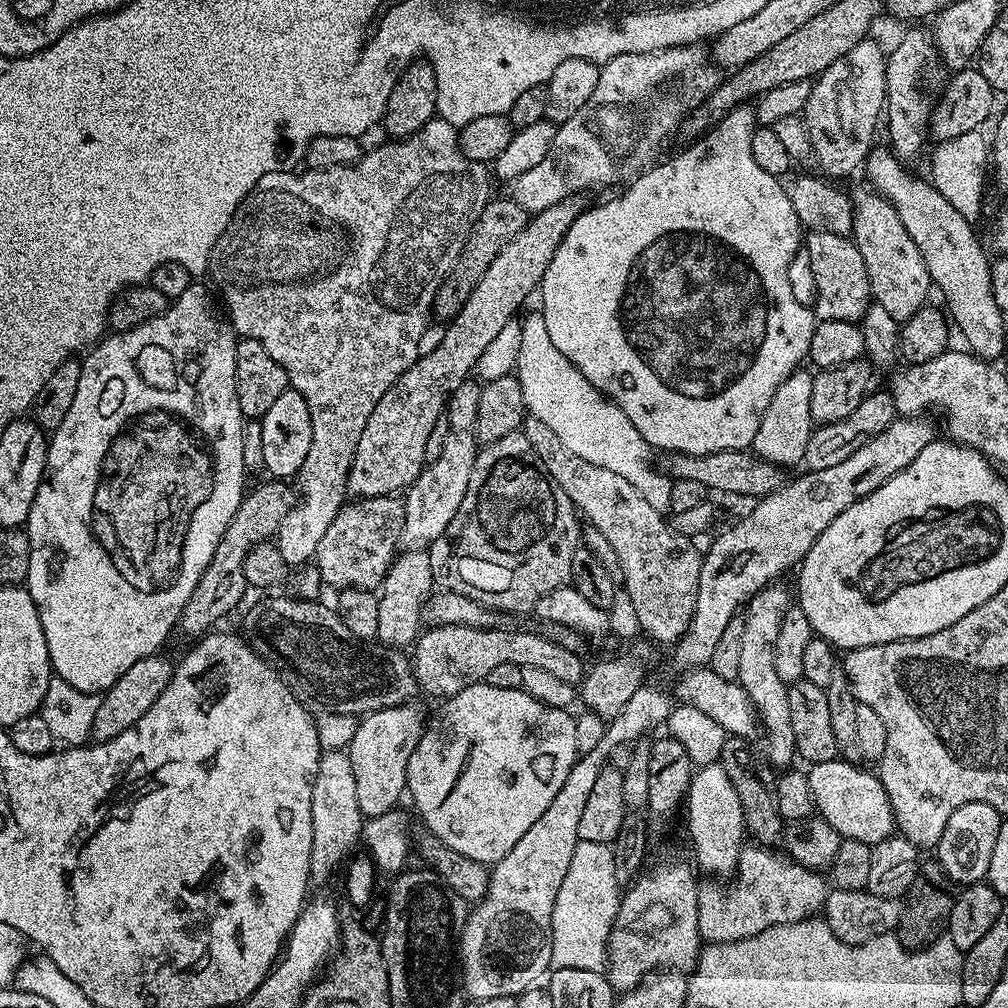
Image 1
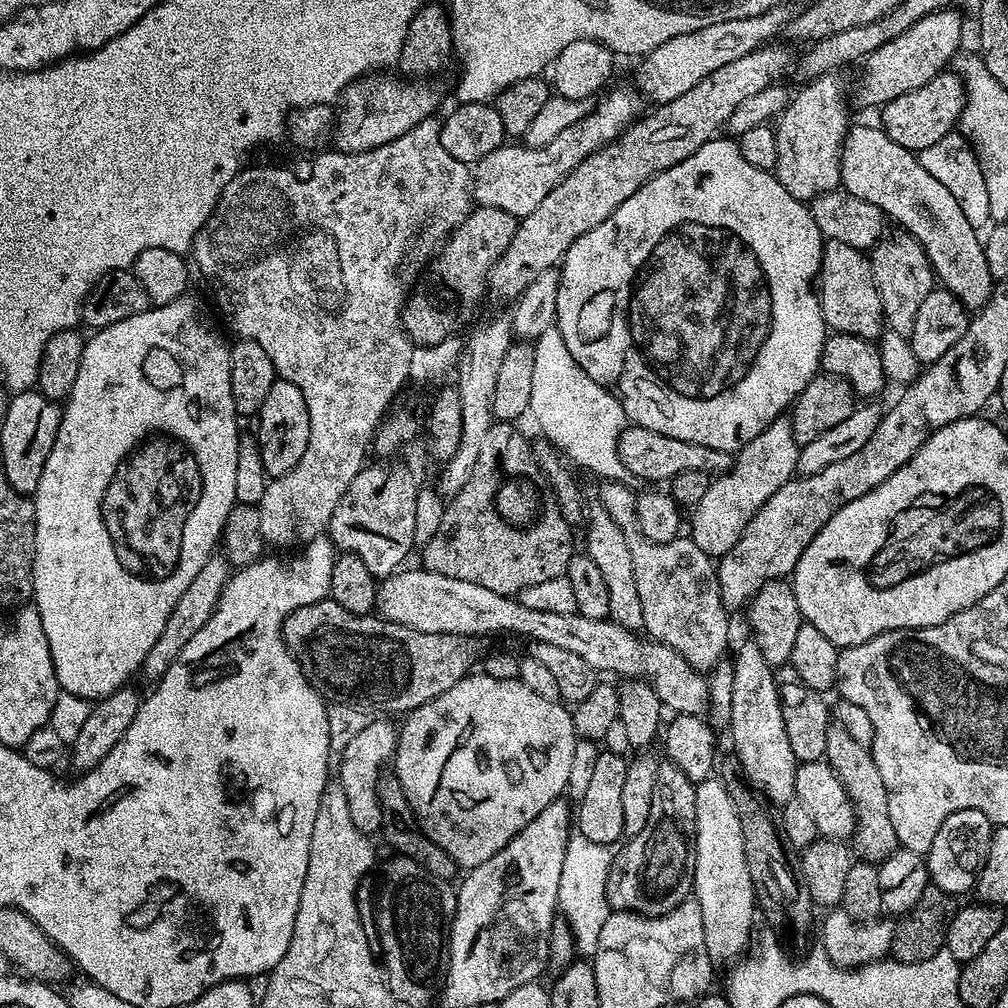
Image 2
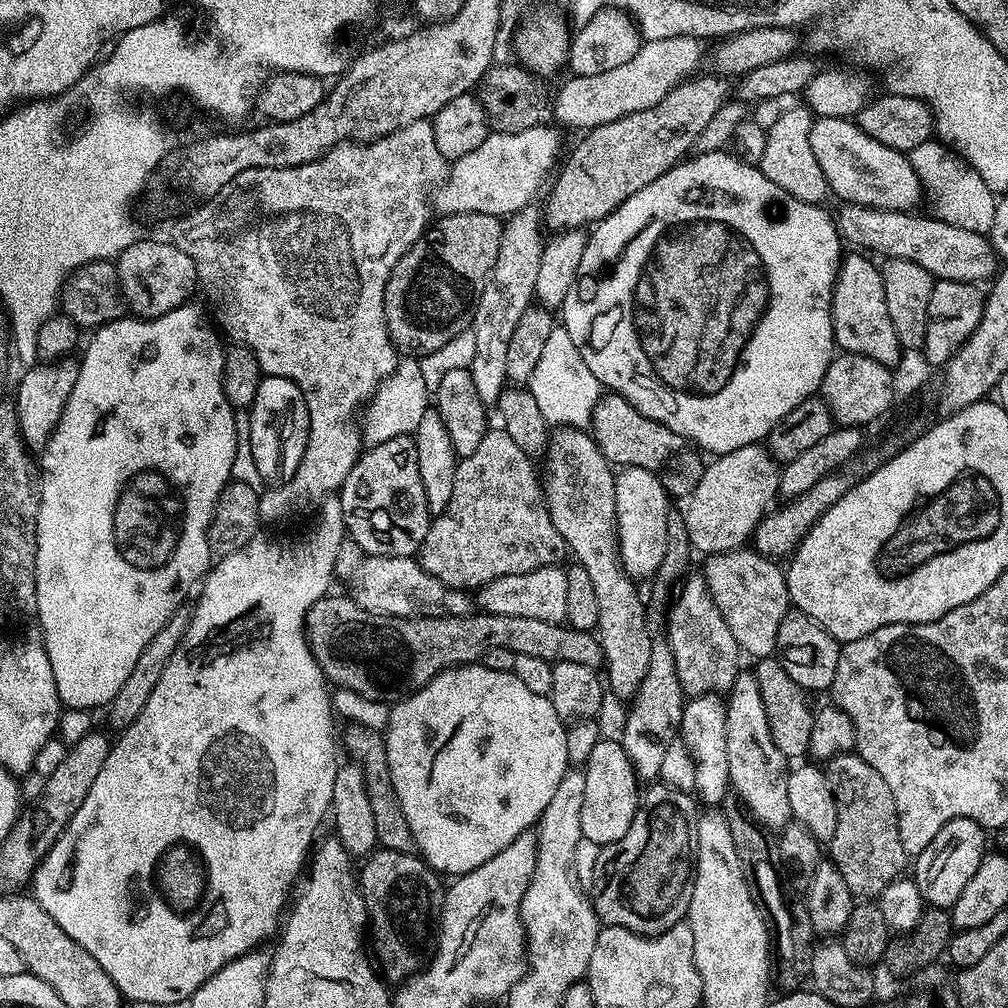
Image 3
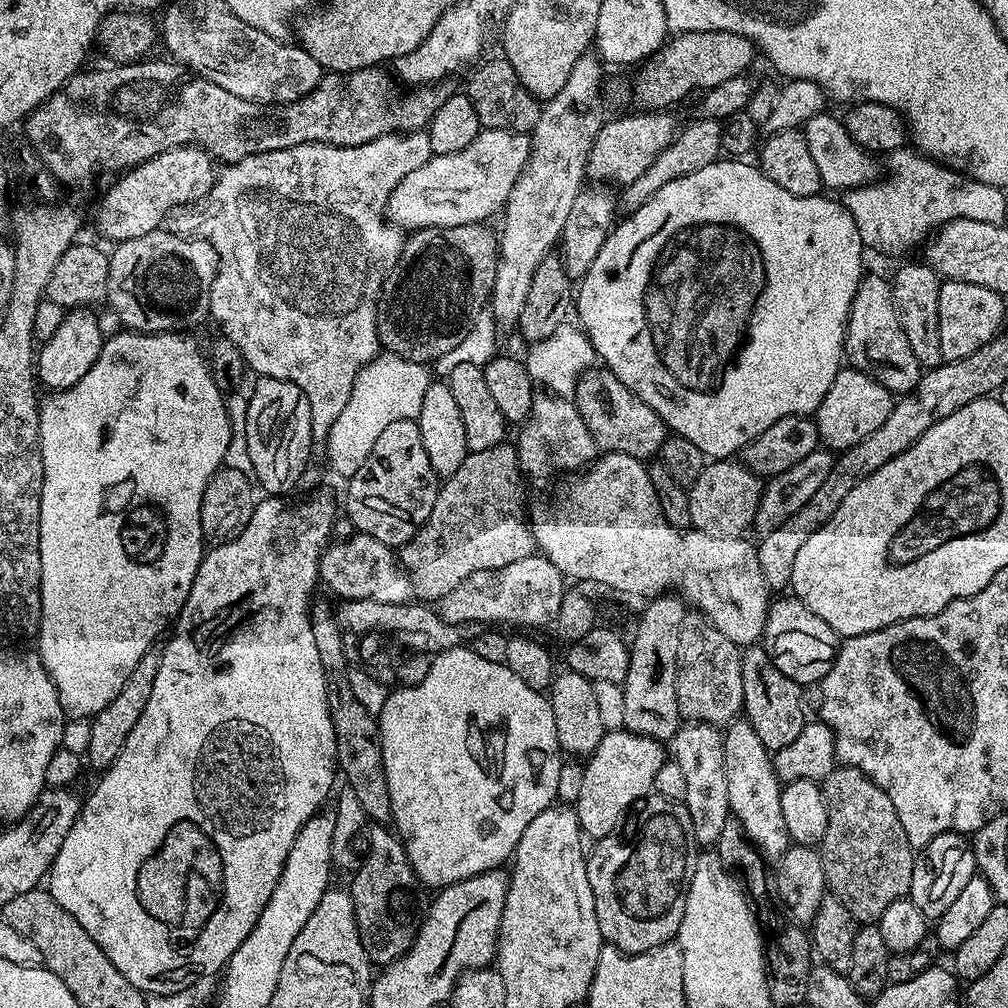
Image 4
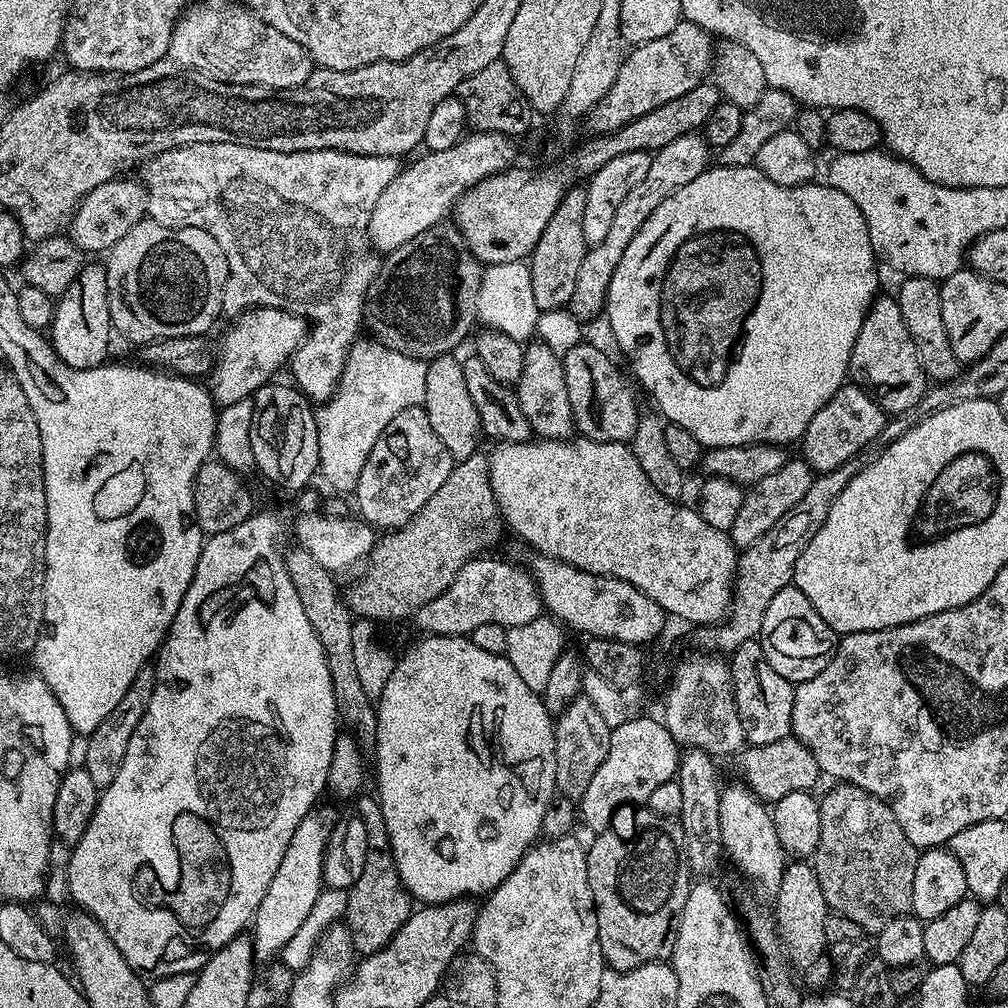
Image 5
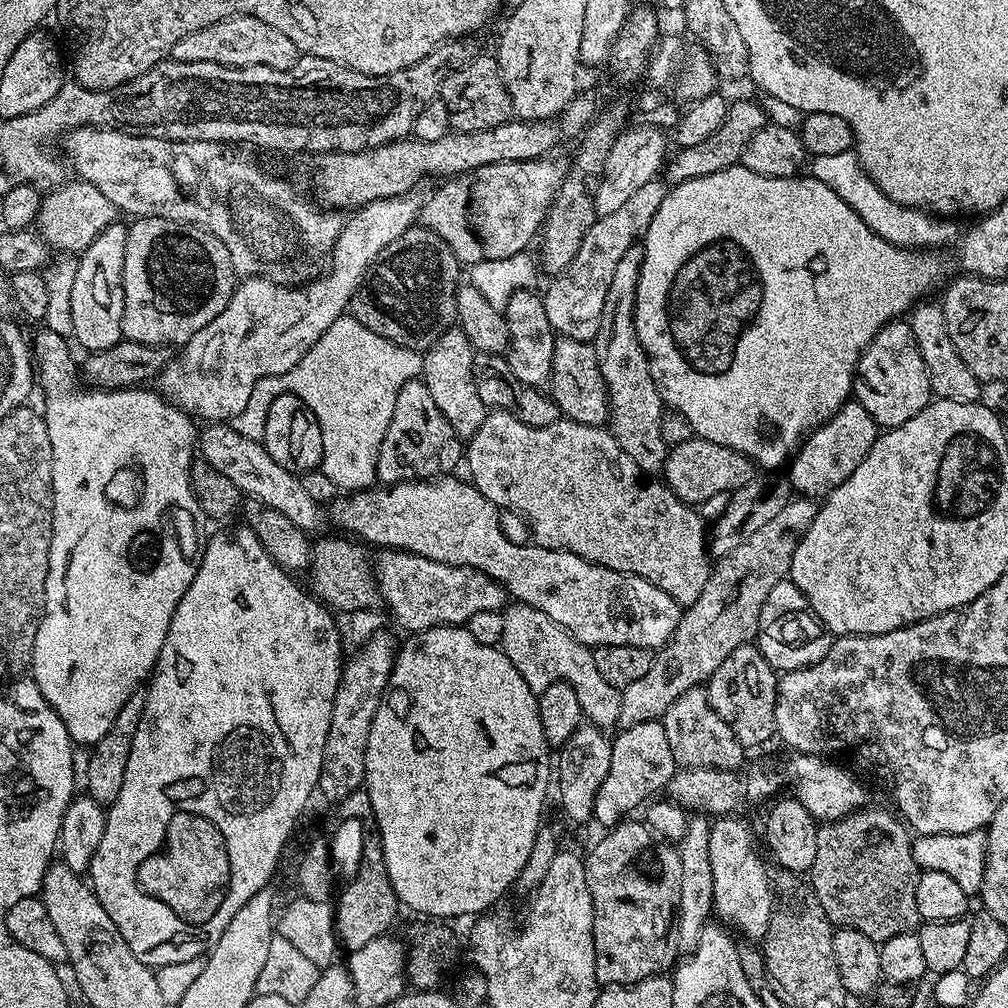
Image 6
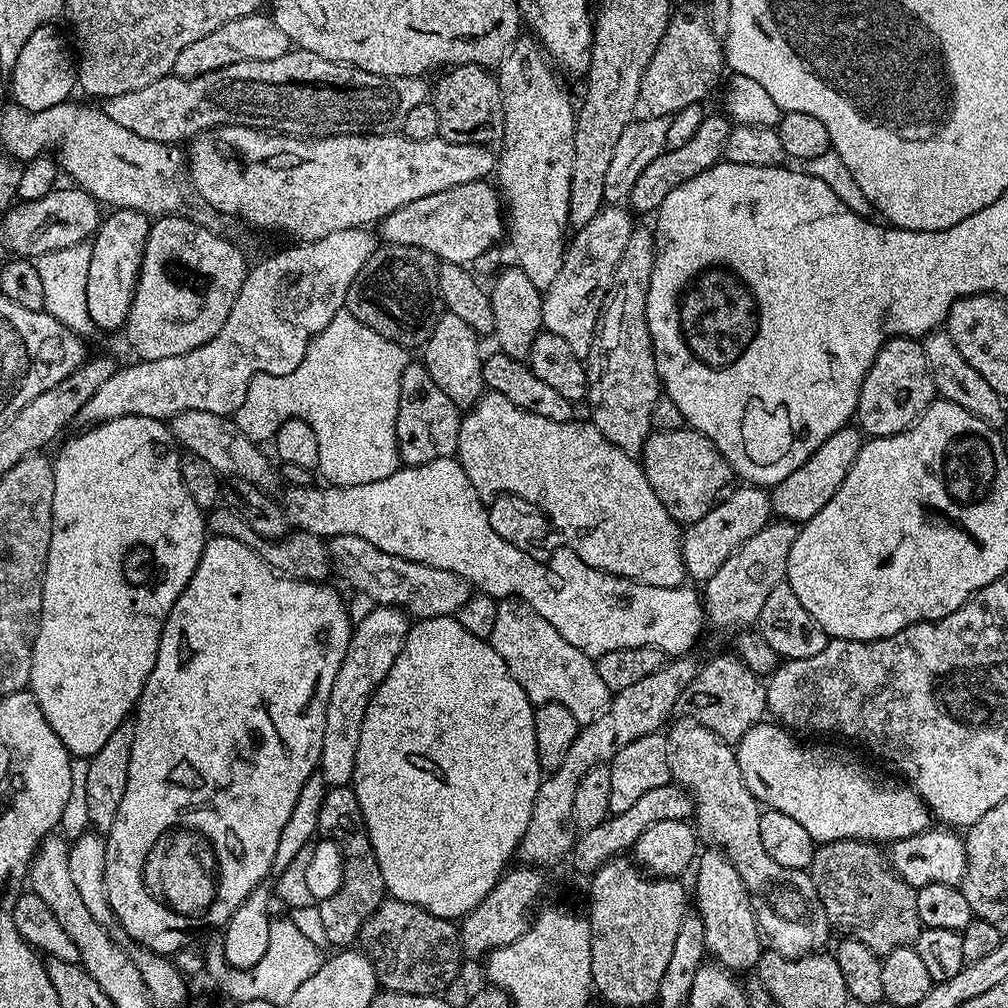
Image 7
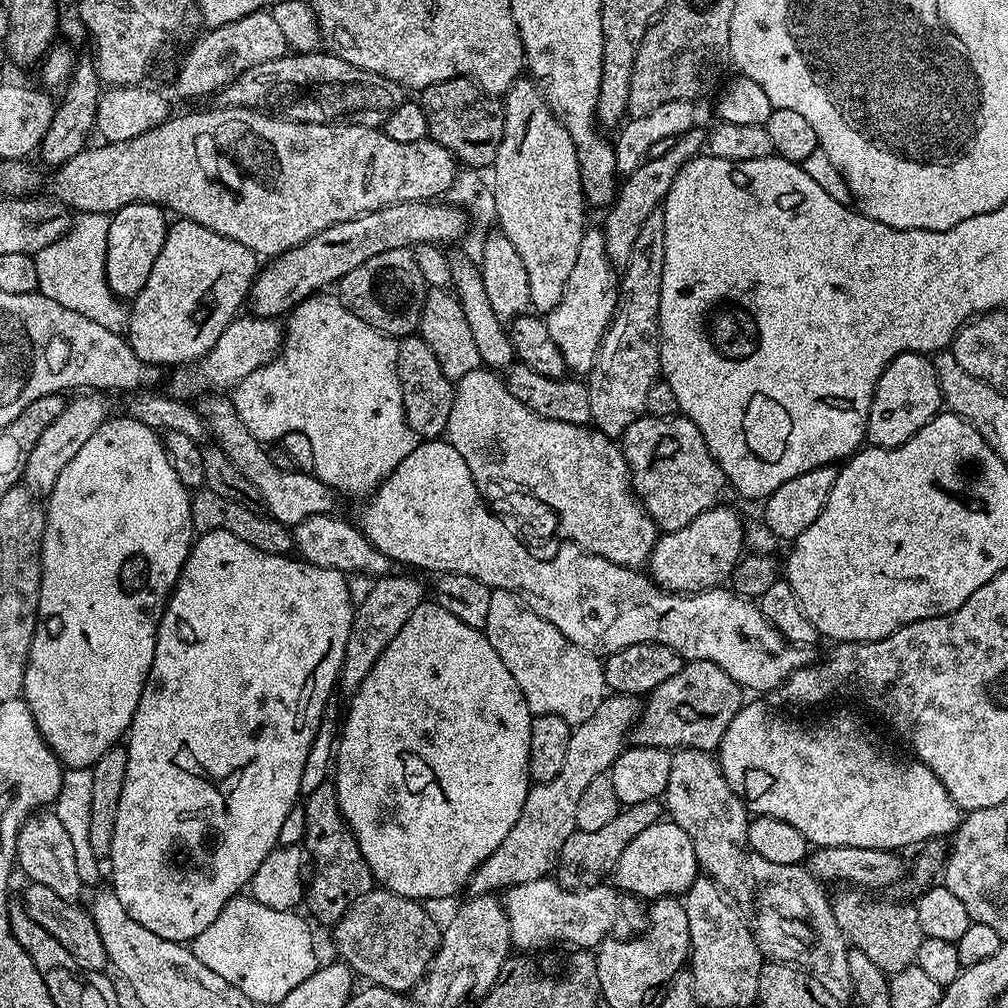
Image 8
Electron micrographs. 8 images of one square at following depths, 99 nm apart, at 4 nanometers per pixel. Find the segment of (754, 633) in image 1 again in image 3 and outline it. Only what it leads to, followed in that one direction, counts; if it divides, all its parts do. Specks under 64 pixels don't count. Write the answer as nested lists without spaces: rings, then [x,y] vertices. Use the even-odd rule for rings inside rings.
[[[741,670],[736,675],[726,693],[726,703],[726,754],[730,758],[728,783],[731,791],[740,797],[757,824],[768,830],[782,829],[793,823],[790,797],[786,791],[790,760],[778,746],[774,746],[755,671]]]

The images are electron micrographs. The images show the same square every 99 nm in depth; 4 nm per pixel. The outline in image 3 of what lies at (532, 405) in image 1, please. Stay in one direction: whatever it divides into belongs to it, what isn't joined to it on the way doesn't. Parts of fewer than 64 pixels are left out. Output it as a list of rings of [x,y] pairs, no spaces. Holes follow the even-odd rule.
[[[553,326],[550,330],[550,338],[542,350],[542,359],[538,366],[534,366],[534,374],[526,387],[534,394],[534,402],[538,402],[542,418],[546,418],[548,425],[561,428],[587,429],[592,422],[594,406],[602,395],[602,385],[598,378],[594,378],[594,374],[590,374],[590,366],[582,362],[578,346],[574,346],[563,326]]]

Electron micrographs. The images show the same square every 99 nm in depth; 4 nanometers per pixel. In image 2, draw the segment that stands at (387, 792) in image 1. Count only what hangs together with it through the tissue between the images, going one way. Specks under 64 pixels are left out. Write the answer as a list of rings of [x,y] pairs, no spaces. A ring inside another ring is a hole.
[[[369,719],[366,730],[360,733],[348,743],[344,751],[339,753],[340,776],[338,782],[346,794],[346,802],[350,804],[350,822],[358,826],[358,830],[369,834],[375,834],[380,828],[380,823],[385,823],[386,812],[380,807],[380,795],[378,794],[378,778],[381,772],[389,767],[390,761],[396,754],[397,725],[391,724],[391,719]]]

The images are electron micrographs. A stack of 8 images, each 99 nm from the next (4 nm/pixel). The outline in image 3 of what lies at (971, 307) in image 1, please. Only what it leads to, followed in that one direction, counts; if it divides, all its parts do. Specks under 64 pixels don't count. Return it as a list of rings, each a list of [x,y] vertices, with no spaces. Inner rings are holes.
[[[817,117],[810,130],[810,150],[826,176],[829,193],[844,204],[907,212],[917,207],[920,196],[922,200],[920,179],[907,155],[870,138],[851,119]]]

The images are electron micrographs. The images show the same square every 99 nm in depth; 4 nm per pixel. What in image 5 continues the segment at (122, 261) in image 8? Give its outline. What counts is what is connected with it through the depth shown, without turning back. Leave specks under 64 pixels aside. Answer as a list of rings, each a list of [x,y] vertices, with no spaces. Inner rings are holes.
[[[85,263],[76,281],[55,301],[55,305],[56,317],[52,319],[50,343],[62,362],[71,368],[97,368],[105,363],[109,359],[108,343],[114,340],[105,265]]]

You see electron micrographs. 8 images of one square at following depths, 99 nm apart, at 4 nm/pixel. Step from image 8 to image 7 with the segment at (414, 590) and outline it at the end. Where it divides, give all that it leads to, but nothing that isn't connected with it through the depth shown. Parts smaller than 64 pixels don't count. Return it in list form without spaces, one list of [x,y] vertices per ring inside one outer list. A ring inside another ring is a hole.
[[[382,604],[362,622],[352,629],[352,637],[346,650],[346,658],[342,658],[342,666],[334,678],[334,690],[330,690],[330,702],[326,702],[326,730],[322,730],[322,754],[320,755],[319,774],[328,788],[342,788],[352,783],[354,762],[358,758],[358,738],[362,738],[362,718],[366,718],[366,706],[370,706],[372,695],[382,686],[386,674],[390,674],[390,666],[394,666],[394,658],[402,654],[402,646],[406,642],[406,634],[410,627],[410,617],[403,608],[394,608],[391,604]]]

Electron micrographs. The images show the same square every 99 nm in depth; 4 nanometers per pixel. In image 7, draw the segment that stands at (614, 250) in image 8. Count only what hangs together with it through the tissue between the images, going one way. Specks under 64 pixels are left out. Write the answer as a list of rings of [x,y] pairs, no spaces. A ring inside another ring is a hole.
[[[724,114],[705,115],[702,126],[698,126],[697,132],[683,146],[678,146],[678,150],[665,148],[660,152],[658,158],[654,158],[654,162],[650,162],[650,166],[646,166],[646,170],[642,170],[642,174],[638,174],[638,182],[634,182],[634,190],[630,190],[627,203],[630,205],[631,211],[636,214],[639,212],[655,213],[662,206],[666,194],[670,194],[670,190],[682,186],[682,182],[690,182],[690,178],[698,178],[698,174],[721,163],[726,138],[732,127],[728,116]]]

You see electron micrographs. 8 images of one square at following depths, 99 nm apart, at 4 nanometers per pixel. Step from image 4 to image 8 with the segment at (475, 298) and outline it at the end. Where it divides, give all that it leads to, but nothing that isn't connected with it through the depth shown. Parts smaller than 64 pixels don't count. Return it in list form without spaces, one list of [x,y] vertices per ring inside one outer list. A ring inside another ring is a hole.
[[[411,248],[374,254],[374,258],[366,258],[362,266],[354,266],[354,270],[338,282],[338,295],[346,310],[374,326],[374,330],[393,338],[411,336],[417,331],[428,291]]]

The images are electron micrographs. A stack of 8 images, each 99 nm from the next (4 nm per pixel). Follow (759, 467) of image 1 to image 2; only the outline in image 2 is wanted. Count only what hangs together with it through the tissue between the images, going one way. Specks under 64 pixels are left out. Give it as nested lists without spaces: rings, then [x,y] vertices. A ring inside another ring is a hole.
[[[632,424],[620,432],[618,458],[622,462],[622,466],[626,466],[626,470],[630,470],[630,474],[636,476],[637,481],[664,480],[664,482],[671,482],[678,474],[682,474],[686,470],[698,470],[709,474],[726,472],[731,468],[734,456],[733,453],[726,450],[714,450],[710,446],[698,446],[698,442],[682,442],[682,438],[670,438],[666,434],[658,434],[654,430],[646,430],[642,426]]]

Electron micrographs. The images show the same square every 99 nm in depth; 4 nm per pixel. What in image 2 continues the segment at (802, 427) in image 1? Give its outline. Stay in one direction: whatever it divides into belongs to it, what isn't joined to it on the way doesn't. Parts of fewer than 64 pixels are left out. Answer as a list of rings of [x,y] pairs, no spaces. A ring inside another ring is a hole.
[[[781,416],[737,452],[731,468],[709,485],[706,494],[690,514],[690,539],[704,554],[716,560],[733,548],[752,514],[765,504],[766,498],[795,475],[799,449],[800,446],[793,440],[791,421]]]

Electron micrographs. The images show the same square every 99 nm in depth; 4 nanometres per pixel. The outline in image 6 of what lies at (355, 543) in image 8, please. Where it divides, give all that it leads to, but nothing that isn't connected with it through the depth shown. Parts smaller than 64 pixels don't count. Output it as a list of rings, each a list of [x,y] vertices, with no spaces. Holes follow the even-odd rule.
[[[380,550],[375,554],[374,575],[383,607],[390,616],[392,611],[397,626],[405,628],[405,633],[421,632],[443,624],[464,626],[481,610],[498,612],[505,607],[504,587],[478,570],[434,562],[412,552]]]

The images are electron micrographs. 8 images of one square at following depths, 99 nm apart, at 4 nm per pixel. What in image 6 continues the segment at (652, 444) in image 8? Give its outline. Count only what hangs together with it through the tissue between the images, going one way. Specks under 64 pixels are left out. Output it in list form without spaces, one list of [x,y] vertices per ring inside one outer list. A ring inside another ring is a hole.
[[[693,438],[669,447],[668,456],[664,459],[662,480],[683,504],[699,506],[713,498],[714,494],[736,492],[746,486],[746,482],[753,480],[757,472],[757,465],[753,464],[752,459],[738,450],[718,446],[718,442]]]

